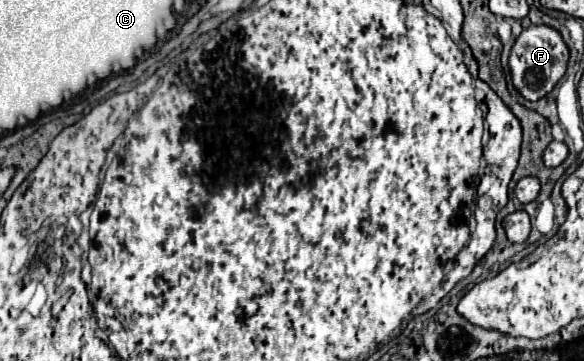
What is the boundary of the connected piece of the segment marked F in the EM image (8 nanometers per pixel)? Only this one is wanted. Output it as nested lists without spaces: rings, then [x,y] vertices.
[[[530,25],[528,29],[524,29],[510,51],[512,83],[516,91],[528,101],[538,101],[546,97],[566,73],[566,65],[568,65],[568,47],[556,29],[546,25],[538,27]]]

